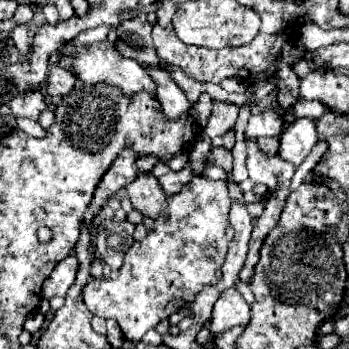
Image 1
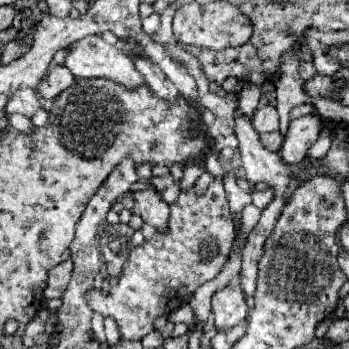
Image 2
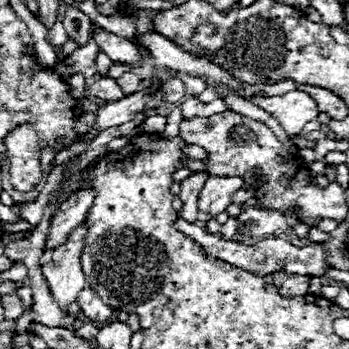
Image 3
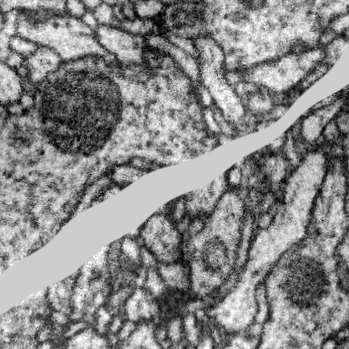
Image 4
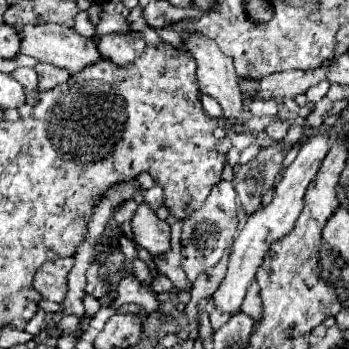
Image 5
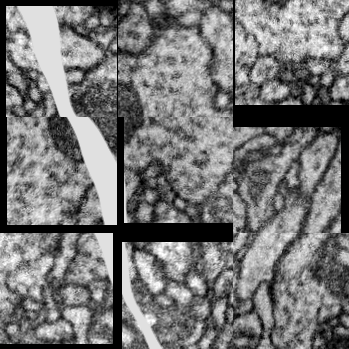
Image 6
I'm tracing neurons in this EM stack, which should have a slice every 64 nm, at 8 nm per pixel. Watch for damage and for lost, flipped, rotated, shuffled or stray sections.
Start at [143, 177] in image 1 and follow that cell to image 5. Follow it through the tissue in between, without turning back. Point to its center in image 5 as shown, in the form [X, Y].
[154, 234]

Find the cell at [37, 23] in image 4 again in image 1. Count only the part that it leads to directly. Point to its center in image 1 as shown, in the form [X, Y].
[103, 65]

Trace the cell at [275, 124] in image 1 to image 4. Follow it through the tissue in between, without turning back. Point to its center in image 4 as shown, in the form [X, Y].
[263, 103]

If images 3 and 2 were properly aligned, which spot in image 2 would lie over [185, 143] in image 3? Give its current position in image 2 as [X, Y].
[205, 188]

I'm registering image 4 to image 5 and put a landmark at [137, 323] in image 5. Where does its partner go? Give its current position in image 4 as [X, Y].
[149, 340]

